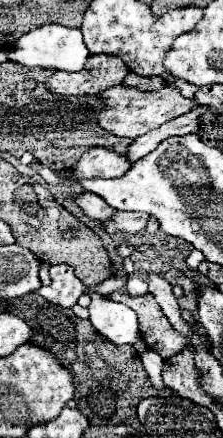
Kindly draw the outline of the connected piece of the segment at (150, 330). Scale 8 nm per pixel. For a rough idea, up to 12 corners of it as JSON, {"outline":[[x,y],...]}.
{"outline":[[127,289],[109,299],[131,307],[149,349],[163,359],[183,351],[187,339],[173,331],[153,295],[131,297]]}

